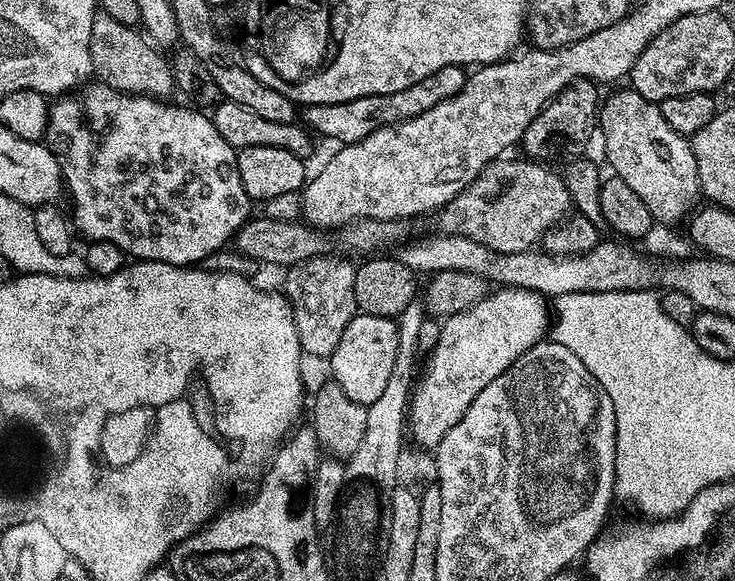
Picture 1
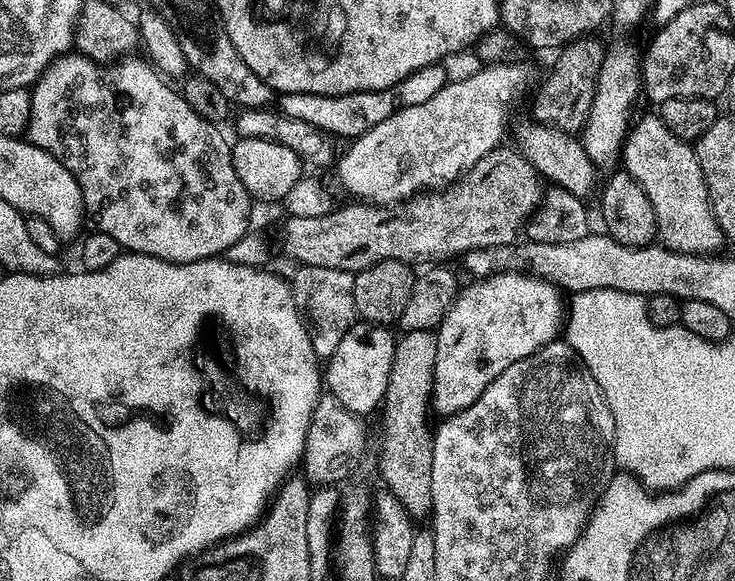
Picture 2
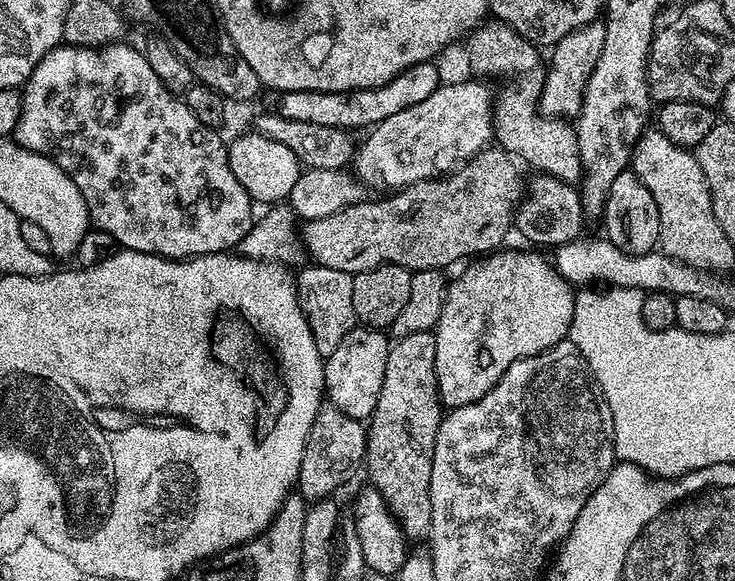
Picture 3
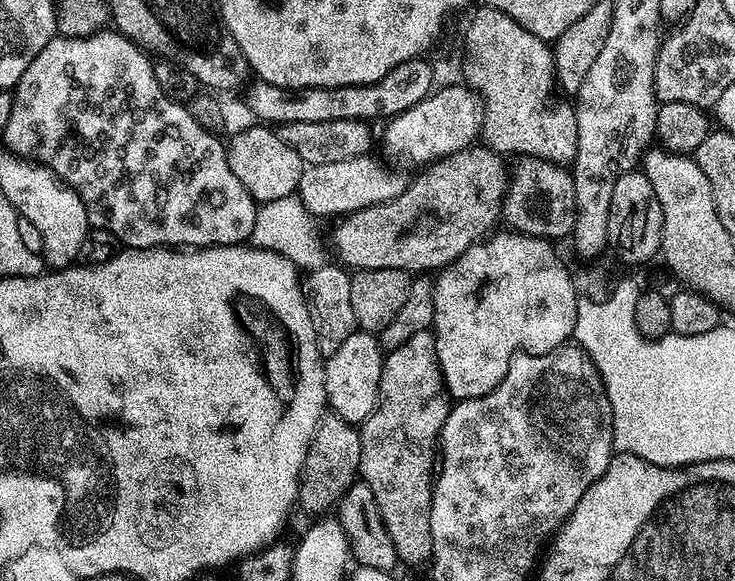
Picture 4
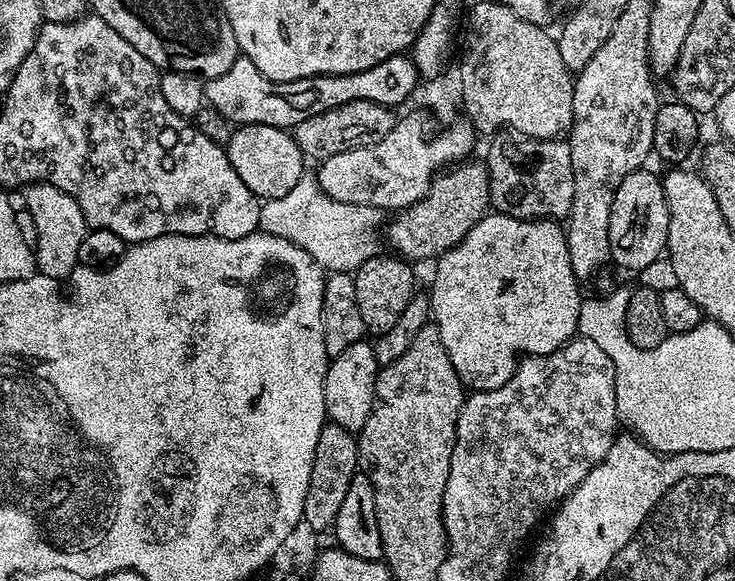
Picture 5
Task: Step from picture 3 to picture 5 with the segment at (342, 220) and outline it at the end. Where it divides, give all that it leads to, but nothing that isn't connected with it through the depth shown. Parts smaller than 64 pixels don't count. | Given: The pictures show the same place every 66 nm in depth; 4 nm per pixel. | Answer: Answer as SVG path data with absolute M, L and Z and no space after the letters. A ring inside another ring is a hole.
M464 162L439 173L423 200L395 213L392 225L386 228L395 255L409 262L439 258L462 242L468 231L486 215L490 208L488 169L483 163L472 163Z

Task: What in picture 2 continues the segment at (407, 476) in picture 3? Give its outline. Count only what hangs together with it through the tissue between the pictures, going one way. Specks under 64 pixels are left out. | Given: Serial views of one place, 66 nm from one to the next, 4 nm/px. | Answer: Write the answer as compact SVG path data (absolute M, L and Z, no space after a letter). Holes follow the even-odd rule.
M414 330L413 332L404 332L396 341L396 349L394 350L394 362L390 370L390 382L388 390L384 395L384 411L386 410L386 422L384 424L384 450L382 452L382 462L380 470L384 474L384 484L390 491L396 495L396 500L401 504L399 507L407 512L407 515L412 518L416 516L427 517L432 509L432 463L434 462L434 454L432 453L432 437L434 435L433 425L428 425L428 412L430 416L430 405L432 402L432 375L434 374L434 362L438 358L438 342L436 341L435 331L432 330Z

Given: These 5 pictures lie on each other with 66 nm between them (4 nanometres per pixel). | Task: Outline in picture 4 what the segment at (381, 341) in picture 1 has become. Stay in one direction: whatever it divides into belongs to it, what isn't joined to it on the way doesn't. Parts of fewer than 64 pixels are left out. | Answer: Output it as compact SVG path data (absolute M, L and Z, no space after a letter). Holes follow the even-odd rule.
M352 332L334 354L324 361L324 389L326 404L331 415L342 418L354 425L363 424L366 418L376 409L380 400L380 379L385 353L380 347L379 339L371 332Z

